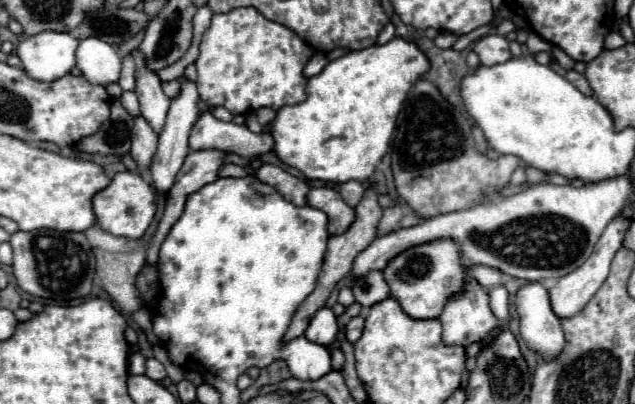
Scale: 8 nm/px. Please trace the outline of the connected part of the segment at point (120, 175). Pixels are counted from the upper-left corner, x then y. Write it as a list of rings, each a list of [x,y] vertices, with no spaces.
[[[117,172],[111,180],[111,184],[103,190],[99,190],[93,196],[93,212],[97,218],[97,226],[113,236],[125,236],[139,240],[143,238],[145,230],[153,222],[155,216],[155,192],[153,188],[135,172]]]

